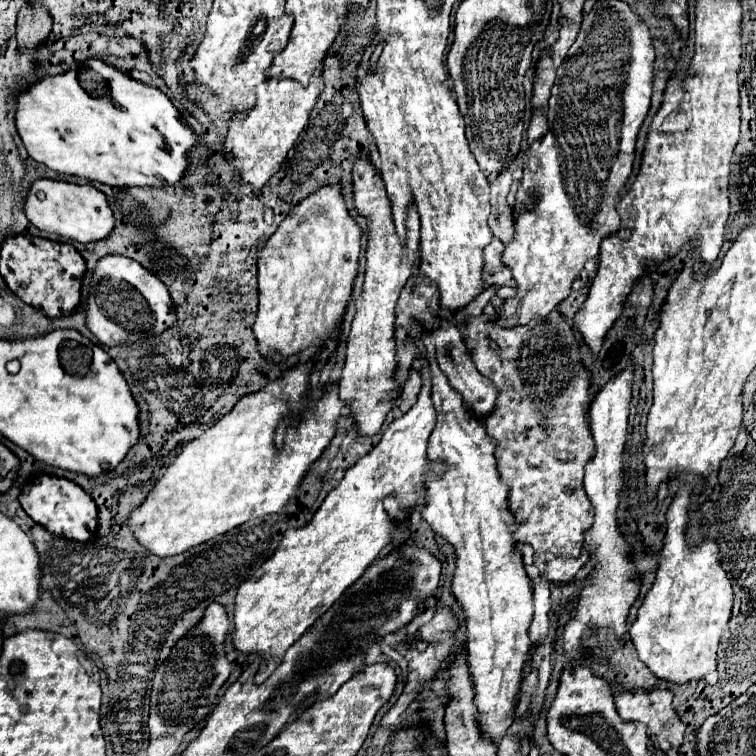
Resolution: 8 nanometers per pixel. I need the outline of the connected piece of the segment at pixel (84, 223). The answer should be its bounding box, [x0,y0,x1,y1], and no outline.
[24,180,116,244]

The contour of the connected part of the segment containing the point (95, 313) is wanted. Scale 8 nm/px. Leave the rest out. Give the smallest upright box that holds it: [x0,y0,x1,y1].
[86,256,176,346]

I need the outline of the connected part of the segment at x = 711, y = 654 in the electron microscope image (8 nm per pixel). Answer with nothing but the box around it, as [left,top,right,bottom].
[630,484,734,684]

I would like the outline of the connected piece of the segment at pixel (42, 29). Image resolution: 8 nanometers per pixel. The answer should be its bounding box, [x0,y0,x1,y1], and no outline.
[18,4,52,52]

